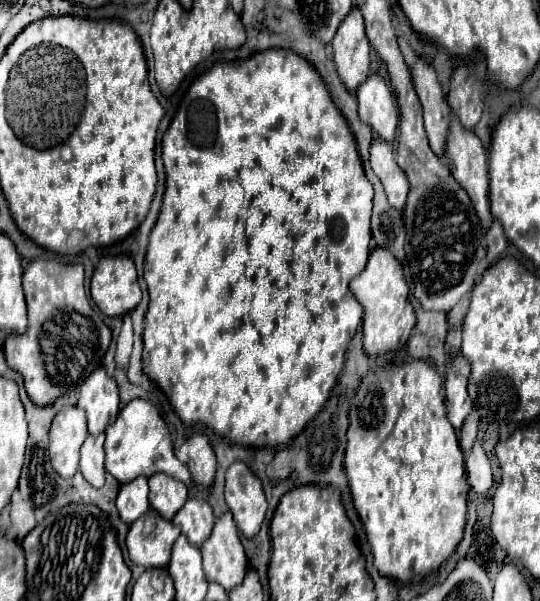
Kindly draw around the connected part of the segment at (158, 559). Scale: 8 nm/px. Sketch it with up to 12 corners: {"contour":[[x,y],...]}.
{"contour":[[155,515],[129,527],[129,559],[145,569],[167,567],[181,529]]}

